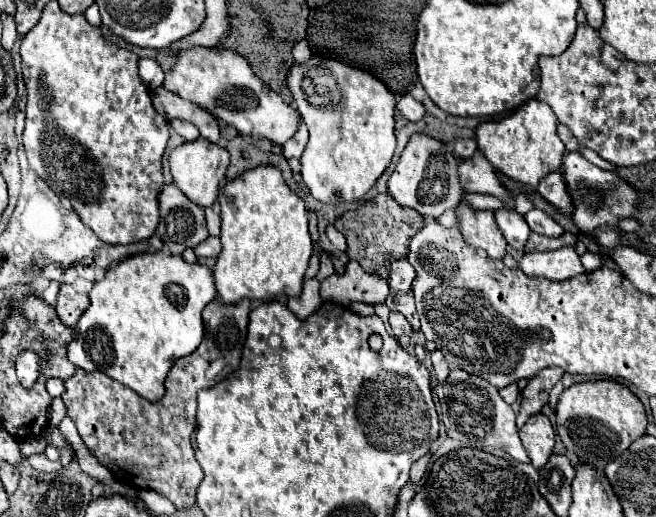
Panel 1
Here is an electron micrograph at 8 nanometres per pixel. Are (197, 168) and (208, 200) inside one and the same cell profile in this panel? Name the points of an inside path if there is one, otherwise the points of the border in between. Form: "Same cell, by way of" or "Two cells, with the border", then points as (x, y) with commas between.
Same cell, by way of (204, 197)

